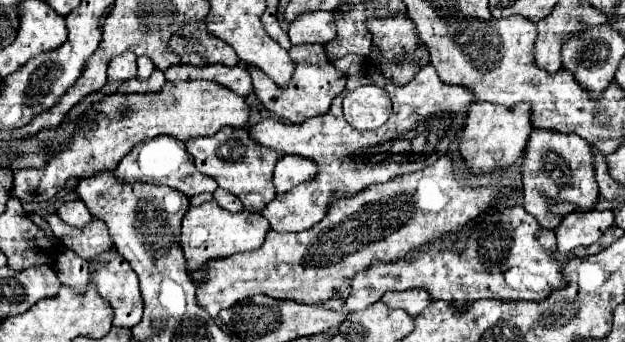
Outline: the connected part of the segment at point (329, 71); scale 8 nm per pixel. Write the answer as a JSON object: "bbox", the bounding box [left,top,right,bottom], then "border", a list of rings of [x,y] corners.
{"bbox":[249,44,345,124],"border":[[[303,44],[303,46],[295,46],[291,48],[291,58],[297,64],[293,80],[289,86],[279,88],[275,82],[271,82],[271,78],[267,78],[263,72],[249,68],[251,78],[253,78],[253,90],[257,94],[257,98],[263,102],[263,106],[275,114],[277,118],[291,122],[291,124],[299,124],[305,122],[311,116],[323,116],[327,114],[331,100],[345,88],[345,74],[339,74],[339,70],[327,62],[327,54],[323,50],[321,44]]]}

